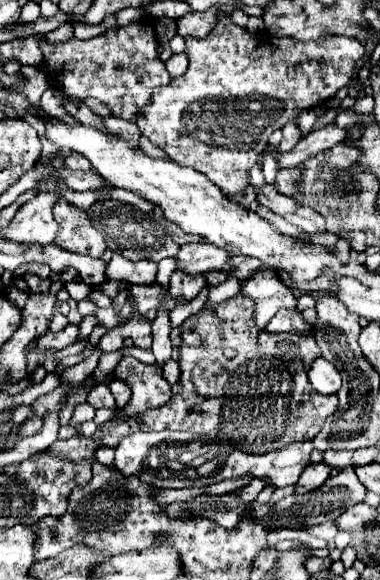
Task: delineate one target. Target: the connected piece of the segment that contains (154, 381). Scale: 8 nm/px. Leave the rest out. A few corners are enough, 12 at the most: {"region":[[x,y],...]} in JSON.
{"region":[[122,357],[112,379],[132,391],[114,415],[128,421],[168,403],[160,365]]}

